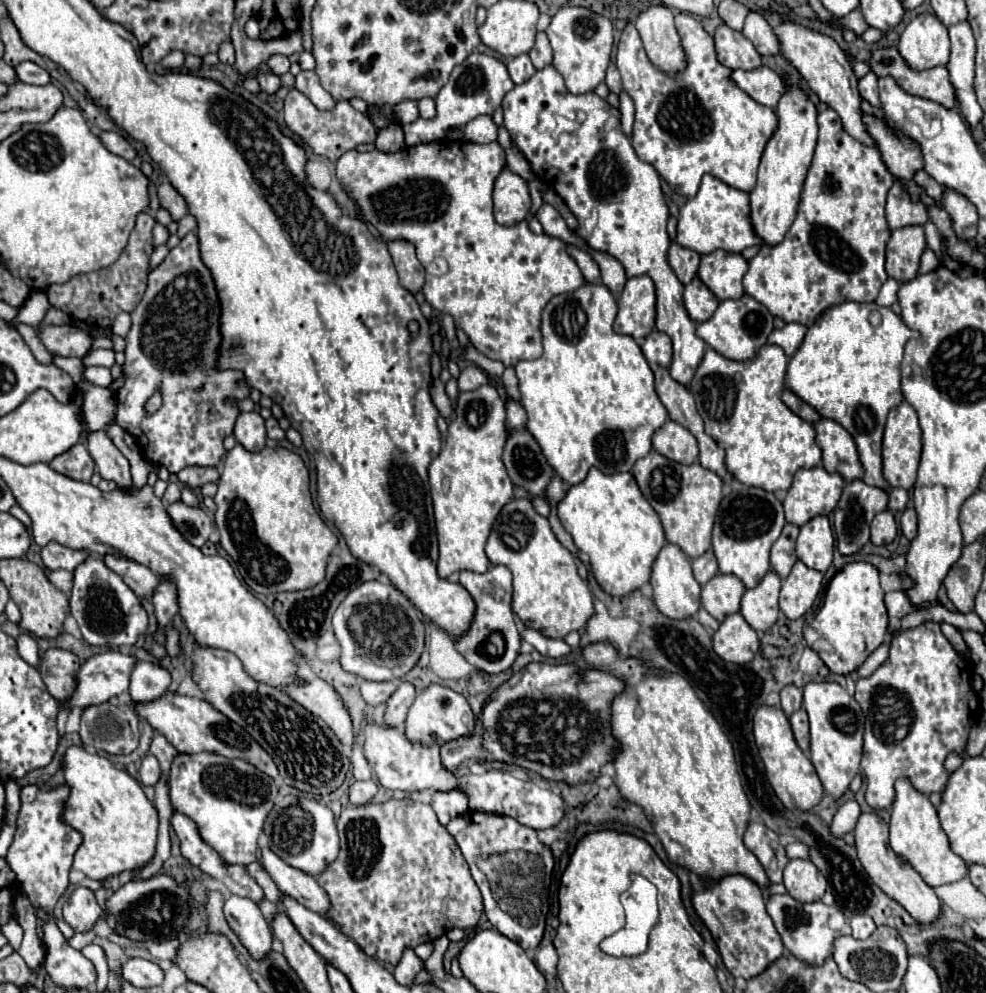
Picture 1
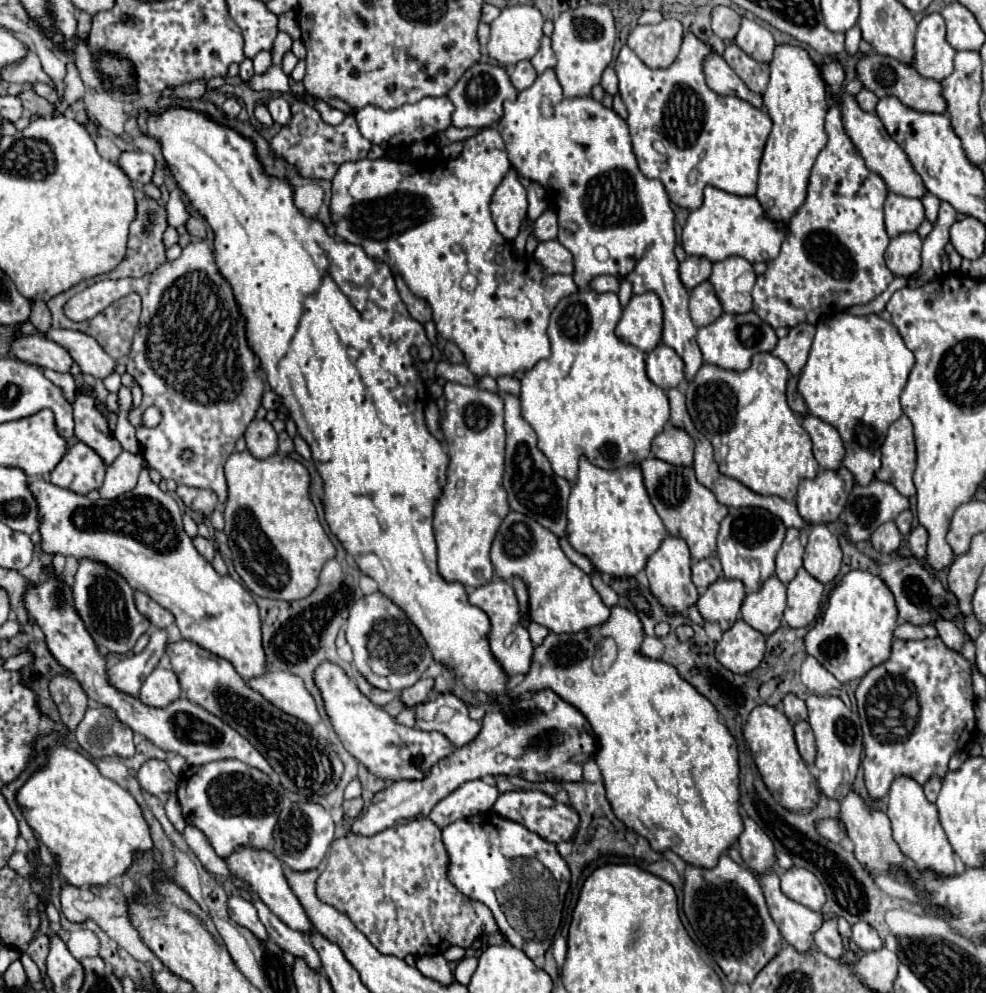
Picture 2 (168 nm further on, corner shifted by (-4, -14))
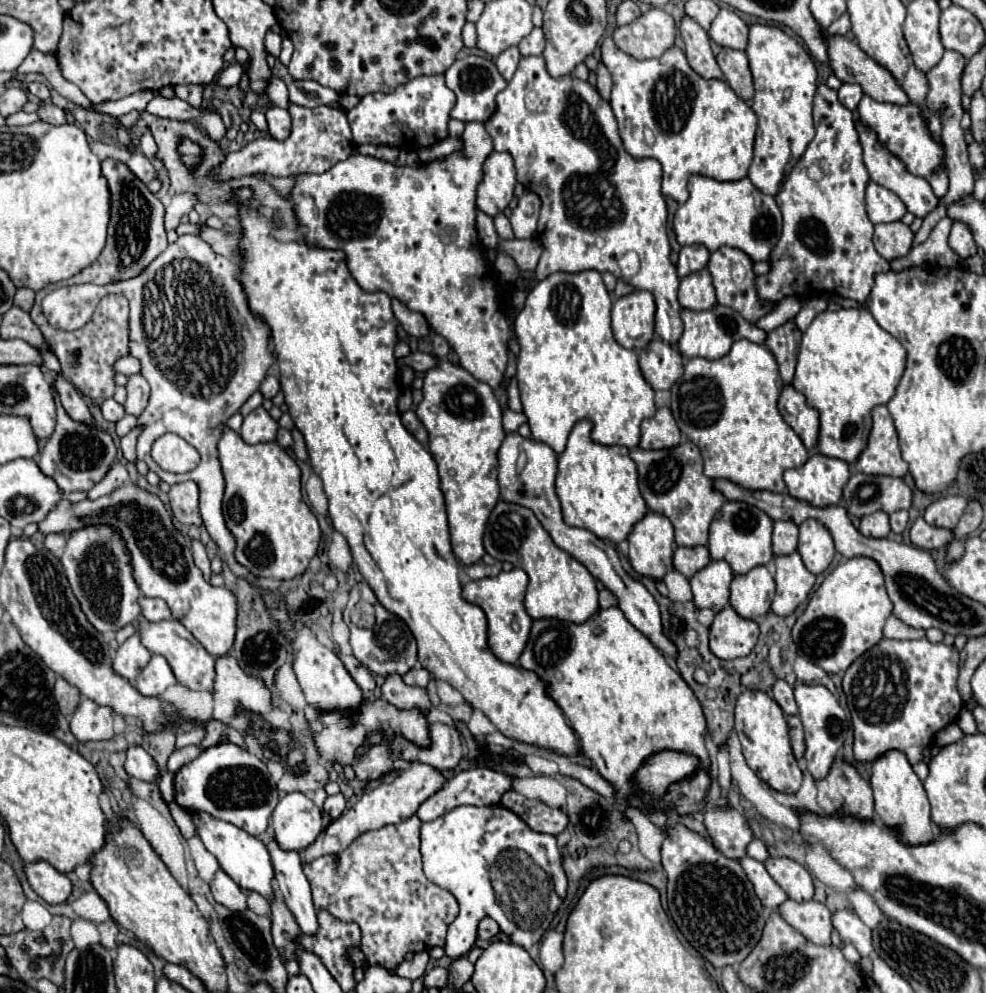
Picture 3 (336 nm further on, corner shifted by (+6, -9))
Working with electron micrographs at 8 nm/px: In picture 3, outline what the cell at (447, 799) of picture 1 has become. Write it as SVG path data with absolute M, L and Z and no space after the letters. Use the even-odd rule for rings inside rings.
M471 767L467 771L461 771L457 773L455 777L451 777L443 789L439 789L435 795L431 795L417 811L417 817L421 821L433 821L441 815L445 815L447 811L455 809L455 807L461 807L461 805L497 805L501 795L505 791L511 789L511 777L509 775L503 775L503 773L497 773L489 767Z

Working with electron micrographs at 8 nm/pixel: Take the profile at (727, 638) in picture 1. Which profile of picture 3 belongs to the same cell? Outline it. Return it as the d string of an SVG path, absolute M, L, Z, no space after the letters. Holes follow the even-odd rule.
M731 605L715 615L709 627L709 649L719 659L739 659L751 653L759 637L759 627L755 621L743 619L735 613Z

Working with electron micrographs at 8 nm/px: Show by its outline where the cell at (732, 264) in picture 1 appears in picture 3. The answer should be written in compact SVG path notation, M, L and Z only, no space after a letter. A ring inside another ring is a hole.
M733 247L717 249L715 253L711 253L707 271L713 277L713 287L719 305L739 311L751 323L755 323L759 317L769 313L771 307L759 307L759 299L755 299L753 261L741 249L733 249ZM735 265L743 265L745 269L743 279L737 279L733 275Z

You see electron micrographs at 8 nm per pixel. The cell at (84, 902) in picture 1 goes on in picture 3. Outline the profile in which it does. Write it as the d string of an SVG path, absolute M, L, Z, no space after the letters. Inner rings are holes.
M47 861L25 865L25 875L39 897L49 905L61 905L69 899L73 883L59 871L55 871Z

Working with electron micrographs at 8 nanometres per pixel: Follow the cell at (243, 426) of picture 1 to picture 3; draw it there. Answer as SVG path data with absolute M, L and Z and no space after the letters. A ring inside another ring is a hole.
M257 407L255 411L251 411L241 425L241 439L249 445L257 445L257 443L265 443L265 441L273 441L277 435L277 421L271 419L271 415L263 409Z

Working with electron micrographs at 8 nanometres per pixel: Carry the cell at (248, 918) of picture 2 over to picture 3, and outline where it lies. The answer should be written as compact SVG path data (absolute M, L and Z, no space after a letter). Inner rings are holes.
M219 871L211 883L211 893L215 897L215 901L223 907L227 907L229 911L235 913L243 913L247 909L247 895L243 893L243 889L223 871Z

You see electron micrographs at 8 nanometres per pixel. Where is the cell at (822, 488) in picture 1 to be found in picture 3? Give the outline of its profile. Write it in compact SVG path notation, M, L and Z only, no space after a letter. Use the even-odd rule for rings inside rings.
M813 453L803 467L785 471L789 495L807 501L813 507L837 505L849 477L851 469L847 463L821 453Z

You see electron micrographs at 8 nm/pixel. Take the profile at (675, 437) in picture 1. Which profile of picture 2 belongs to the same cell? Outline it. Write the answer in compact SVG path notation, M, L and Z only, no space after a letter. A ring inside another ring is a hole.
M667 424L663 432L653 438L651 452L655 458L665 460L669 464L693 466L693 448L695 448L695 442L685 430L673 424Z

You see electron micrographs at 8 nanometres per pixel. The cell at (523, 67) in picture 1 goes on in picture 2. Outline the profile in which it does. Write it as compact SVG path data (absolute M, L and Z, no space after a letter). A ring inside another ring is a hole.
M521 60L521 62L517 62L517 64L511 68L509 78L511 78L511 82L513 82L513 86L515 86L517 90L525 90L525 88L529 88L529 86L535 82L537 72L535 72L535 68L531 66L529 60Z

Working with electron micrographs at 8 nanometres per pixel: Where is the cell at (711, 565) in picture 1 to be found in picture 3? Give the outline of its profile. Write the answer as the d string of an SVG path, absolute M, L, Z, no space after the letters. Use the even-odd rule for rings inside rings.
M677 547L673 553L673 565L675 569L685 575L687 579L691 579L697 571L701 571L703 567L707 567L711 563L709 557L709 549L707 547Z

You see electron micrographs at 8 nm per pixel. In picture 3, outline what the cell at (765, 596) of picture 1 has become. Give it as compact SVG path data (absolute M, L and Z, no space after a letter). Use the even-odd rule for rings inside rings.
M759 565L751 569L747 575L735 575L731 583L731 607L743 619L759 619L765 617L771 609L775 597L775 581L771 573Z

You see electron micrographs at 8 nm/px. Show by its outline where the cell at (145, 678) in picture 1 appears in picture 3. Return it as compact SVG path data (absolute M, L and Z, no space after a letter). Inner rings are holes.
M153 655L149 665L139 673L137 677L137 691L145 697L157 697L163 695L163 691L171 685L175 685L175 675L165 661L163 655Z

